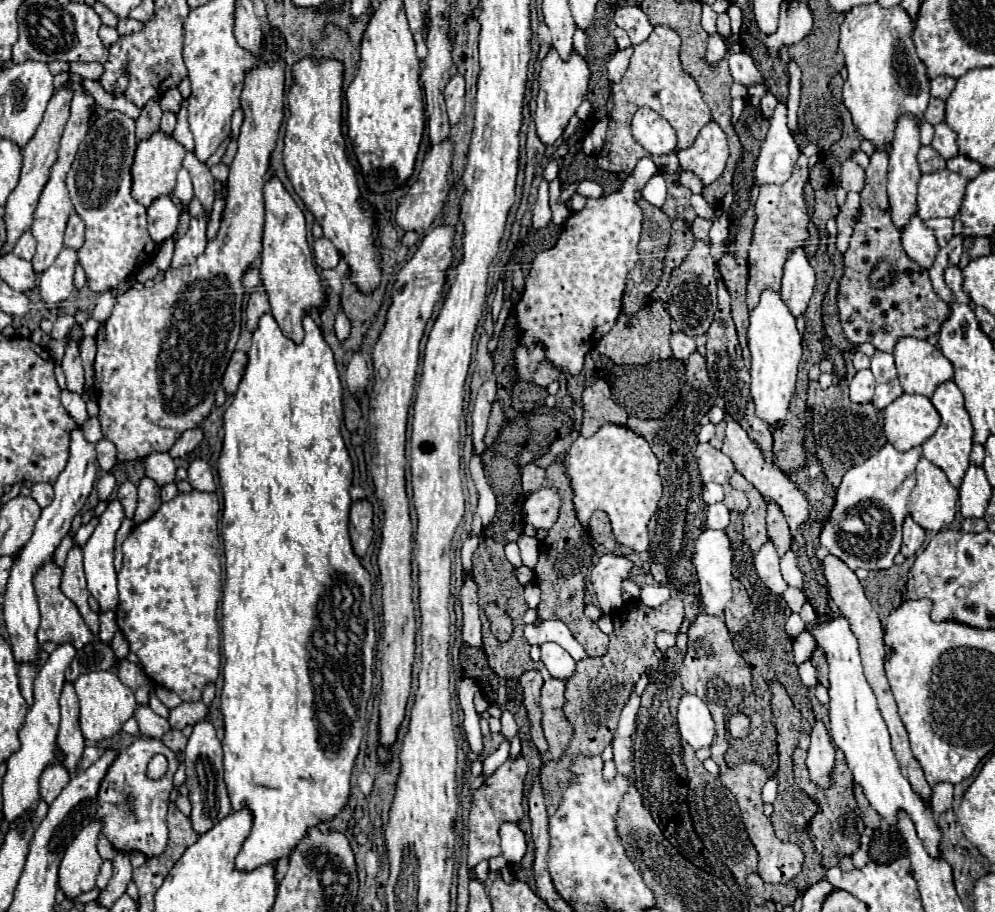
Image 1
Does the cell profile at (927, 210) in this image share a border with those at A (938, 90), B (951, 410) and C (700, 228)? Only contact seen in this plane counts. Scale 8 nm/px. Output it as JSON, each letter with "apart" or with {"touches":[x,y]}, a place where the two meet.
{"A":"apart","B":"apart","C":"apart"}

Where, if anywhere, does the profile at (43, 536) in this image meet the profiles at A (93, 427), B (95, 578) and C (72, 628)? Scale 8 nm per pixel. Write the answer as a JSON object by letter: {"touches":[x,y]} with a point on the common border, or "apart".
{"A":{"touches":[85,438]},"B":"apart","C":{"touches":[37,601]}}

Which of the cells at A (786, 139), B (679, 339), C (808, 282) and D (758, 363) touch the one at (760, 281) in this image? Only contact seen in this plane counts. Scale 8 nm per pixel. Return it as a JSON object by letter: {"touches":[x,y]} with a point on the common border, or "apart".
{"A":{"touches":[789,176]},"B":"apart","C":{"touches":[785,262]},"D":{"touches":[760,295]}}

